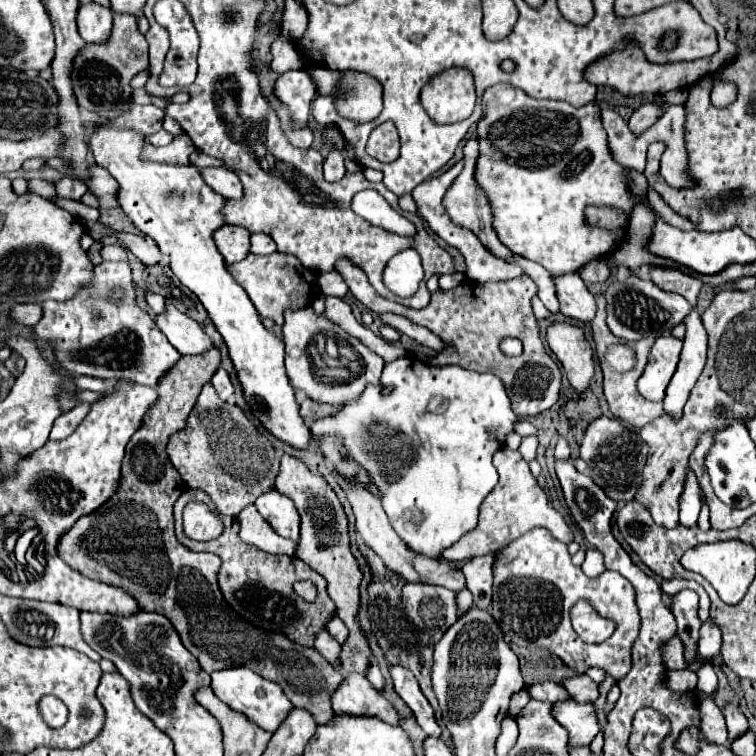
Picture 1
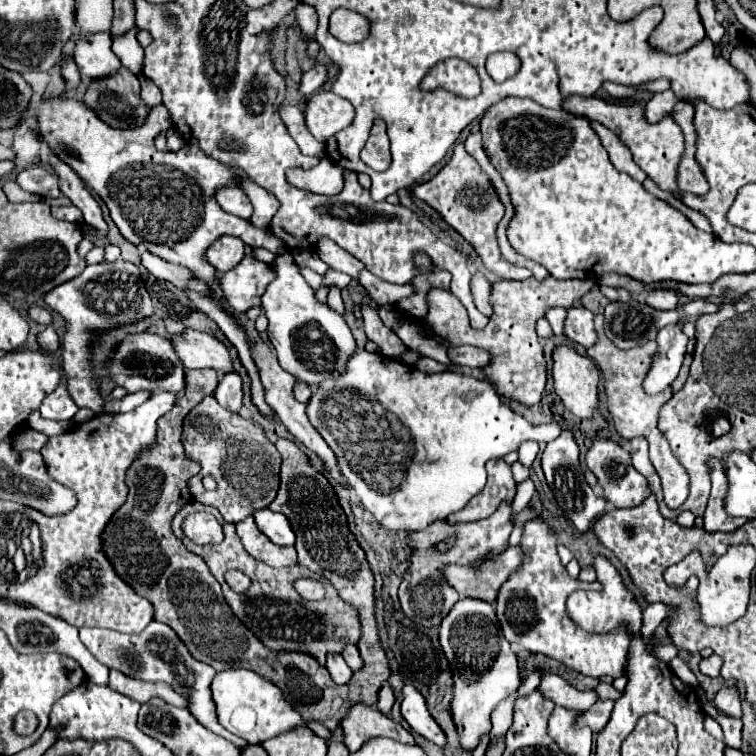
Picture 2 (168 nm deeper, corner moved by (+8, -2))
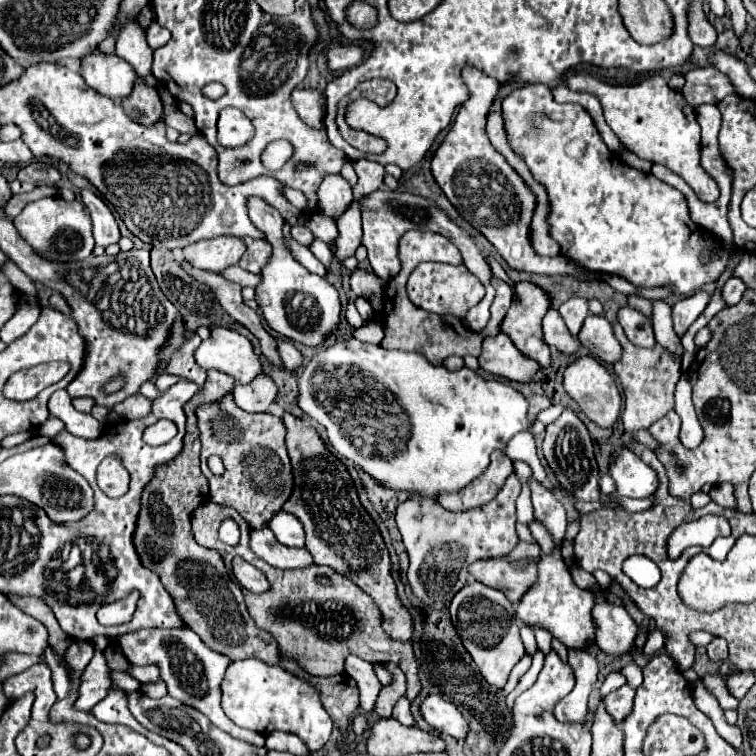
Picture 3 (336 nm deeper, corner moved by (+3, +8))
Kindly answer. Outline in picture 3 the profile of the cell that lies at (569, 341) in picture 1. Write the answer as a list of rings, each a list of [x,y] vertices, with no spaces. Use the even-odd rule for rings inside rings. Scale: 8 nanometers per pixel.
[[[580,356],[576,358],[566,370],[564,370],[564,388],[566,392],[574,398],[574,402],[580,406],[580,410],[598,426],[602,428],[610,428],[614,426],[614,422],[618,420],[620,414],[620,392],[610,376],[610,372],[606,370],[606,366],[594,358],[594,356]]]

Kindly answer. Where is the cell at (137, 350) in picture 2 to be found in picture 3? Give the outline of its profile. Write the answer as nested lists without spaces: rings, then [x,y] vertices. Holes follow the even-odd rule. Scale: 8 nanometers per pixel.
[[[196,334],[186,338],[182,342],[182,346],[172,352],[170,360],[164,364],[164,370],[168,374],[174,374],[174,376],[180,376],[180,378],[186,378],[186,380],[194,380],[196,384],[204,384],[206,370],[202,368],[202,374],[200,374],[200,366],[194,360],[194,350],[198,348],[200,342],[202,340]]]

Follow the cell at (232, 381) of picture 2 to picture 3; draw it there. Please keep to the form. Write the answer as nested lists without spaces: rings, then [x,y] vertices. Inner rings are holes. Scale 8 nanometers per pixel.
[[[256,376],[250,384],[236,384],[234,386],[234,402],[238,408],[246,412],[266,412],[272,404],[278,388],[268,376]]]

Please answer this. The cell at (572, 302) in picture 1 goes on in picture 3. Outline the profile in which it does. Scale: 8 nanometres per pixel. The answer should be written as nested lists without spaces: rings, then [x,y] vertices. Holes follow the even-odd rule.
[[[590,314],[582,324],[578,340],[592,352],[592,356],[600,358],[606,364],[614,364],[620,358],[620,344],[614,338],[612,326],[604,316]]]

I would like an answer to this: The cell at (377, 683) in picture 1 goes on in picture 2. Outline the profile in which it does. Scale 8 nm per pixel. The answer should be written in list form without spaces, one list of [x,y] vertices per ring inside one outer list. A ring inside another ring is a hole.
[[[385,684],[383,688],[381,688],[381,694],[379,694],[379,700],[377,700],[377,710],[379,712],[383,712],[387,718],[391,718],[391,708],[393,708],[393,704],[395,704],[395,694],[393,694],[393,690],[391,690],[391,686],[389,684]]]

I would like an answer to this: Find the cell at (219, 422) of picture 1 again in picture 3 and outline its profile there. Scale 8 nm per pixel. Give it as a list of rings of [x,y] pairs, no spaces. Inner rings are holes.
[[[230,394],[214,404],[202,404],[202,408],[196,410],[196,418],[202,442],[202,474],[208,478],[210,498],[216,504],[238,510],[252,528],[268,524],[292,492],[292,466],[286,452],[286,428],[282,420],[268,412],[242,412]],[[212,454],[218,454],[224,462],[226,472],[220,478],[206,466],[206,460]]]

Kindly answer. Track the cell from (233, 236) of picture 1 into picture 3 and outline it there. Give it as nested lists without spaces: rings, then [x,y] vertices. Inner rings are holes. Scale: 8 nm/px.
[[[218,236],[212,240],[200,240],[184,248],[184,258],[202,270],[222,272],[236,264],[246,252],[246,244],[238,236]]]

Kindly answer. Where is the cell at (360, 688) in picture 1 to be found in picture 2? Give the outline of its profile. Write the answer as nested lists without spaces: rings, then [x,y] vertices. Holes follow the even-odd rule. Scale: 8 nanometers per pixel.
[[[357,704],[349,710],[349,716],[341,722],[345,732],[345,746],[351,752],[361,750],[361,746],[371,738],[391,738],[401,744],[415,744],[411,732],[407,732],[401,724],[385,718],[377,708]]]

